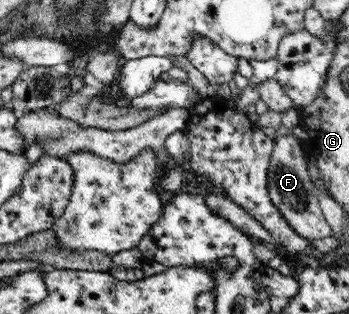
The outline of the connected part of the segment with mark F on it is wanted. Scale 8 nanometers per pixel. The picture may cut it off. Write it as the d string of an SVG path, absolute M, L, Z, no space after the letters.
M286 135L274 140L274 148L267 170L267 182L271 203L298 235L309 240L333 235L333 229L319 207L316 190L310 180L304 148L299 144L297 137Z

